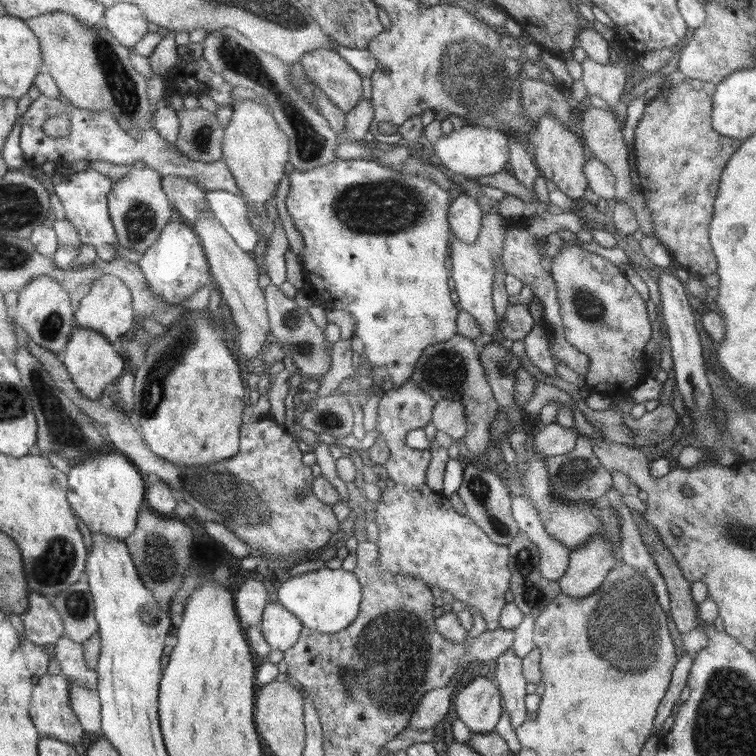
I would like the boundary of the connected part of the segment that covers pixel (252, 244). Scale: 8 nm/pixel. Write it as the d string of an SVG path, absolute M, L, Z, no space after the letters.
M205 191L205 199L213 215L235 243L242 250L254 251L260 234L250 224L244 198L226 191Z

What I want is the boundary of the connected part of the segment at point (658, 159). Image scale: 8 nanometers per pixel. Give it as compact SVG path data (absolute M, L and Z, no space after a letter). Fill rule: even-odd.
M688 80L676 87L661 87L660 92L645 106L645 111L634 130L635 163L640 178L639 190L653 220L657 238L667 246L673 260L688 273L698 277L718 270L709 228L713 217L721 174L729 158L742 144L740 139L722 136L711 125L712 95L703 89L692 89Z

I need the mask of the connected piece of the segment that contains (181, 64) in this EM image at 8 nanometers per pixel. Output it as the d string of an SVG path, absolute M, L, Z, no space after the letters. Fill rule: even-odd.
M177 55L177 63L169 70L163 78L166 80L166 96L177 92L181 96L189 94L209 95L217 105L231 106L236 101L232 100L232 86L222 76L213 72L208 61L200 57L198 61L184 61Z

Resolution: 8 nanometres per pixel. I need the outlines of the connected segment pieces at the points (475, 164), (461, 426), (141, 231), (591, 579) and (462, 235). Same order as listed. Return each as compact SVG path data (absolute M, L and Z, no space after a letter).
M478 125L455 128L450 134L443 134L432 142L432 146L435 152L434 161L442 164L444 169L476 179L503 171L511 151L507 134L498 129Z
M443 399L436 403L432 411L431 422L438 432L448 434L454 442L466 435L466 417L458 399Z
M130 166L128 175L113 183L107 194L107 205L121 248L143 253L158 240L166 223L176 215L163 191L161 178L156 171L137 170Z
M592 535L587 543L569 551L569 568L557 583L568 596L587 597L604 582L616 563L613 544L602 535Z
M466 192L450 203L447 221L452 227L454 237L466 244L476 242L481 231L482 210L476 199L468 196Z

